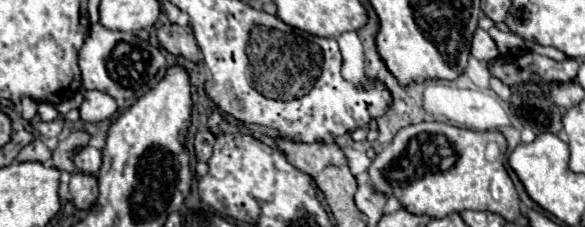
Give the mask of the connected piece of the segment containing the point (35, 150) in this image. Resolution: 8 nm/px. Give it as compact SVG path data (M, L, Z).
M34 140L32 144L28 144L26 148L20 150L16 160L18 162L46 162L46 160L50 160L50 150L42 142Z

